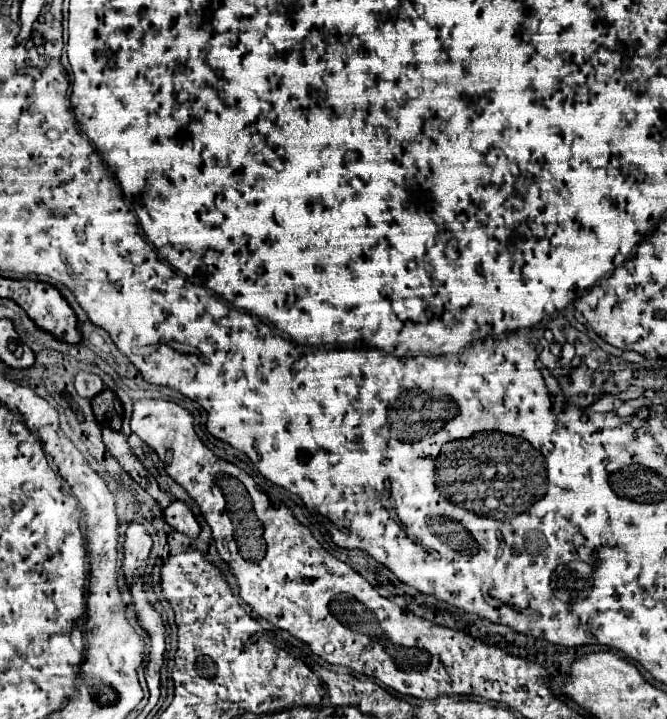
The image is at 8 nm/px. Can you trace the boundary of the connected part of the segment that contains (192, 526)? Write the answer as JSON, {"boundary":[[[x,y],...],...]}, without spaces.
{"boundary":[[[183,501],[171,503],[171,507],[167,507],[167,511],[163,511],[163,517],[171,525],[171,529],[175,529],[191,539],[197,539],[199,523],[197,523],[195,515],[191,513],[191,509]]]}

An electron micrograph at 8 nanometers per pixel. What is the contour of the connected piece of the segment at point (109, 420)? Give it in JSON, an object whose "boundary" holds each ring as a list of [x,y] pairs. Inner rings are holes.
{"boundary":[[[103,391],[103,395],[97,395],[93,401],[93,413],[101,427],[109,427],[113,431],[121,431],[123,421],[123,407],[121,401],[113,391]]]}

